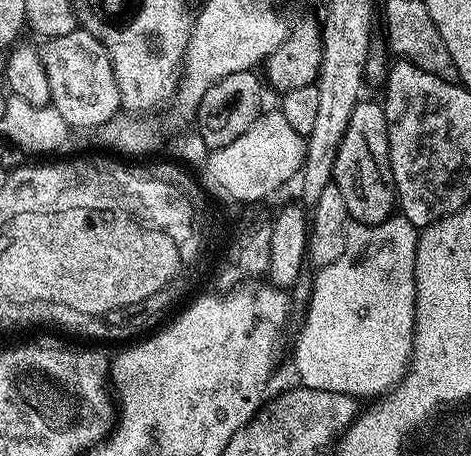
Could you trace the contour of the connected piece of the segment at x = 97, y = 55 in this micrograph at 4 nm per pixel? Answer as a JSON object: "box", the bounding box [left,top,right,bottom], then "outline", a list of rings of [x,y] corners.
{"box":[41,27,121,131],"outline":[[[77,27],[69,35],[52,37],[44,45],[47,46],[42,46],[41,52],[45,63],[45,73],[49,75],[50,105],[57,111],[57,115],[61,115],[61,119],[65,119],[68,130],[98,131],[102,125],[108,125],[121,109],[117,91],[117,75],[113,63],[109,59],[109,51],[105,51],[101,42],[82,27]]]}

